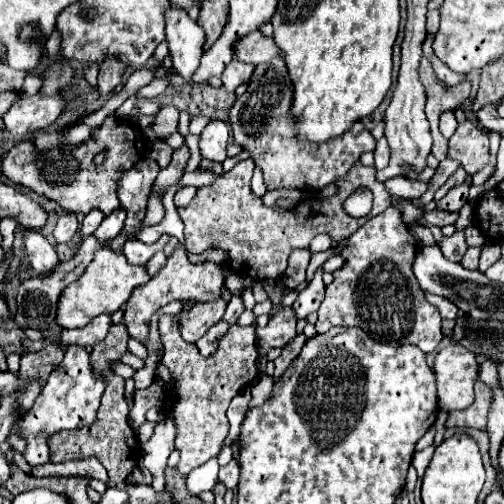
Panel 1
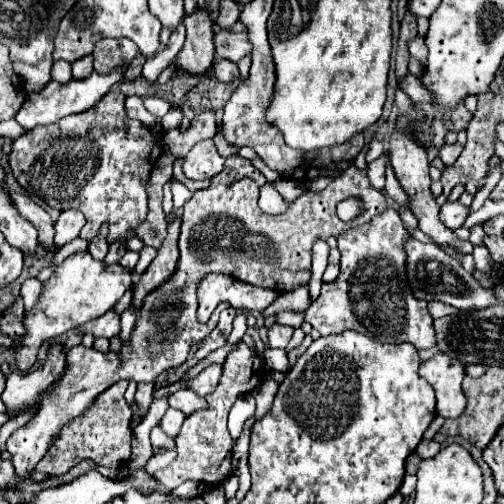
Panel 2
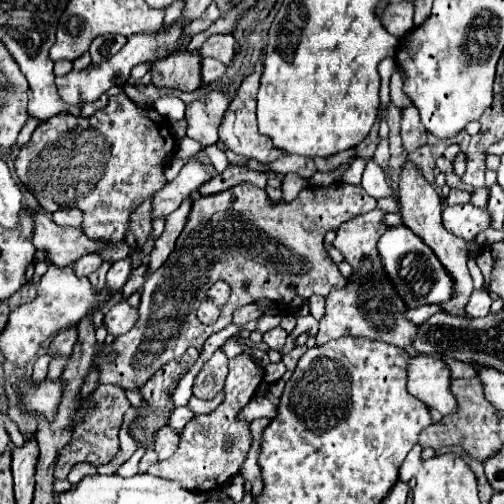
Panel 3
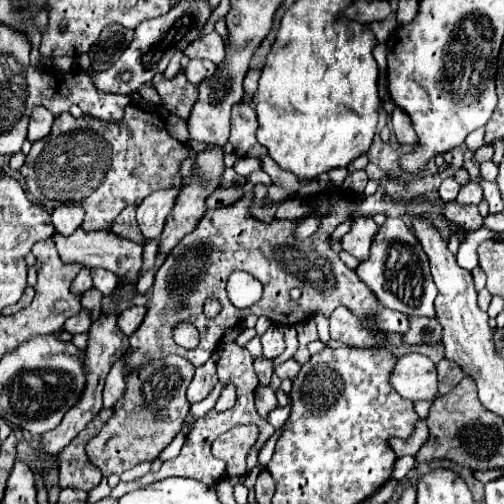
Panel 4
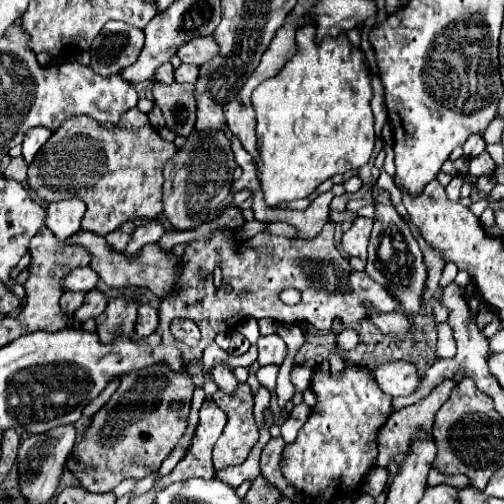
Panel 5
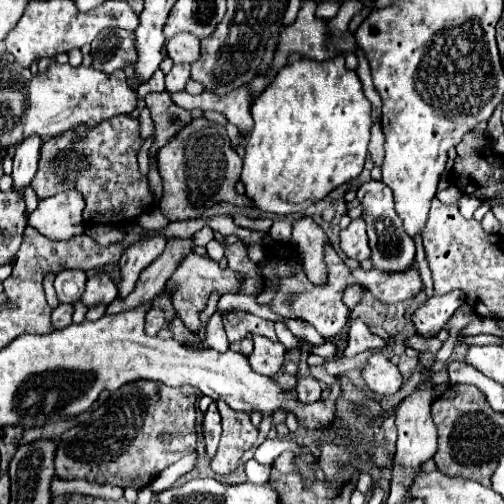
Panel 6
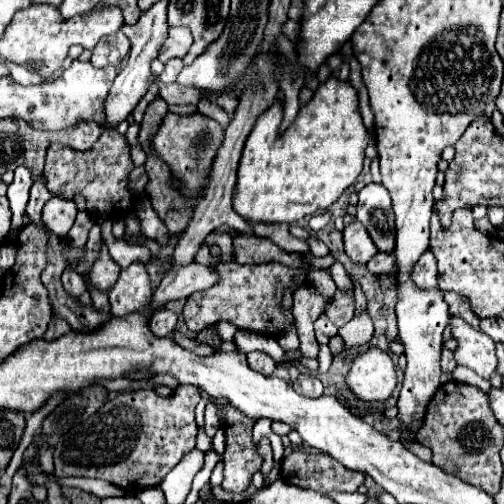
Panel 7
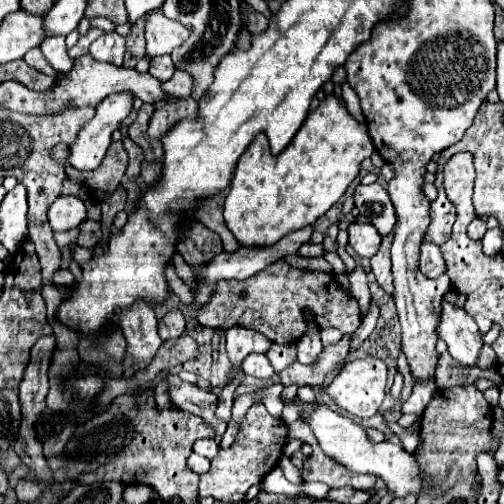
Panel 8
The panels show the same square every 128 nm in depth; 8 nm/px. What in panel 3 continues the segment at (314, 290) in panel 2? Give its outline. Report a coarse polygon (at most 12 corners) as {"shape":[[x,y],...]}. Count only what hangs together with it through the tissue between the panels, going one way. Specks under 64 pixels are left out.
{"shape":[[312,296],[308,308],[316,320],[324,318],[324,298]]}

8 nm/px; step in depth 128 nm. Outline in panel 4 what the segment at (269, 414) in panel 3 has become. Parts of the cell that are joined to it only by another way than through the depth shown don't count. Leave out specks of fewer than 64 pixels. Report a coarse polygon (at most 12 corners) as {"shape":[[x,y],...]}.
{"shape":[[276,408],[268,422],[278,430],[290,416],[290,408]]}

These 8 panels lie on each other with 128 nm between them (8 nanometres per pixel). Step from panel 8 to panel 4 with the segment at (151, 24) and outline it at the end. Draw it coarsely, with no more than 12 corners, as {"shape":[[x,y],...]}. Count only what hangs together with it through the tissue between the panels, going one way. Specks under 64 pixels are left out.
{"shape":[[218,32],[194,40],[188,58],[224,62],[226,46]]}

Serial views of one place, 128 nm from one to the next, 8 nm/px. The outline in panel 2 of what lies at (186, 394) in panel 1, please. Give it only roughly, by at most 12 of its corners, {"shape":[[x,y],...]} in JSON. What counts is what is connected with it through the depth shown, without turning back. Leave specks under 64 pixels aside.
{"shape":[[238,342],[210,408],[186,416],[176,458],[154,472],[172,490],[232,476],[228,412],[264,378],[262,360]]}

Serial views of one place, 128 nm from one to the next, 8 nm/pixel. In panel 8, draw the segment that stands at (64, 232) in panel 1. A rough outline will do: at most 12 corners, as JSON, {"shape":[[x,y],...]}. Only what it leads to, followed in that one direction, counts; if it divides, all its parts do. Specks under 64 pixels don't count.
{"shape":[[60,196],[48,218],[54,232],[78,228],[86,204],[78,196]]}

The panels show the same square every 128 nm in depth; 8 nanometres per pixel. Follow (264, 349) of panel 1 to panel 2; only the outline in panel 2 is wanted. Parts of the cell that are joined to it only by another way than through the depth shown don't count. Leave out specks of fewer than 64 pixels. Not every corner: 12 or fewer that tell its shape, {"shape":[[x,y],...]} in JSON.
{"shape":[[274,324],[268,330],[270,348],[286,348],[294,328]]}

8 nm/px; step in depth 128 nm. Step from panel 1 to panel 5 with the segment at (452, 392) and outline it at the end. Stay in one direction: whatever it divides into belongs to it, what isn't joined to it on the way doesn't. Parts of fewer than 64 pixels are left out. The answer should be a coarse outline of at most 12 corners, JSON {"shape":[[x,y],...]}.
{"shape":[[414,364],[376,366],[374,380],[390,396],[408,396],[420,376]]}

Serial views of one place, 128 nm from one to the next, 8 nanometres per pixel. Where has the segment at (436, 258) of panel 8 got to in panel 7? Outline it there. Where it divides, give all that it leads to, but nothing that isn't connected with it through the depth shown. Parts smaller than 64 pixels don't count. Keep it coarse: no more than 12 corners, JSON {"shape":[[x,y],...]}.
{"shape":[[430,250],[416,262],[412,280],[420,288],[438,286],[436,258]]}

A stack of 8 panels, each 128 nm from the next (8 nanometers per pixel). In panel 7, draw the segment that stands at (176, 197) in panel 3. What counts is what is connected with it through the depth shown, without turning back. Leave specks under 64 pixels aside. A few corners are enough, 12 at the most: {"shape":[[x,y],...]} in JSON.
{"shape":[[146,266],[120,272],[108,292],[112,316],[152,316]]}

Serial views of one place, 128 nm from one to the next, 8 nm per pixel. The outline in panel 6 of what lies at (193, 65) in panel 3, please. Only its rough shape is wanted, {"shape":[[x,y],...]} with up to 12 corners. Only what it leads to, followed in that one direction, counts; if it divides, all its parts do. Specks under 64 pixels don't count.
{"shape":[[168,92],[148,94],[146,108],[154,122],[150,156],[192,120]]}

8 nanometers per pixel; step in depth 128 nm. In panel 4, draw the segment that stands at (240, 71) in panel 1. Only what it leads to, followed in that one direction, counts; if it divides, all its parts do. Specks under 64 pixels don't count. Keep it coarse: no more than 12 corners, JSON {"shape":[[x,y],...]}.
{"shape":[[190,60],[188,82],[200,84],[216,70],[214,62]]}

